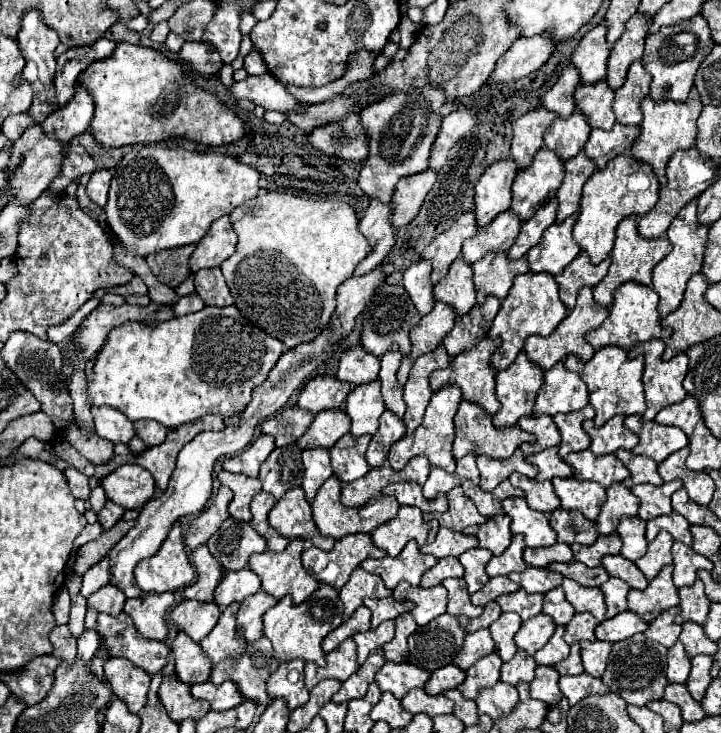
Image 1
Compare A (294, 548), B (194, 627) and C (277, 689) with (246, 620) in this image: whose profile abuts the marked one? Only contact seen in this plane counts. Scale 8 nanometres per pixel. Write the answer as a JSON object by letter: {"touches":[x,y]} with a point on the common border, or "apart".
{"A":{"touches":[268,594]},"B":"apart","C":"apart"}

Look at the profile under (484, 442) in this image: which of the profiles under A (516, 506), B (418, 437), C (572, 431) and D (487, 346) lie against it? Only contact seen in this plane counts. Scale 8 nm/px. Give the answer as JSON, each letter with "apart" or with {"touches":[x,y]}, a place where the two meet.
{"A":"apart","B":{"touches":[454,431]},"C":"apart","D":{"touches":[478,406]}}

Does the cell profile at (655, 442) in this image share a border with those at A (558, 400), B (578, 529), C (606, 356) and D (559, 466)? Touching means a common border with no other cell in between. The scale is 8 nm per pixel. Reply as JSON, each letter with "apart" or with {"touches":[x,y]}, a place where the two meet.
{"A":"apart","B":"apart","C":{"touches":[633,414]},"D":"apart"}

